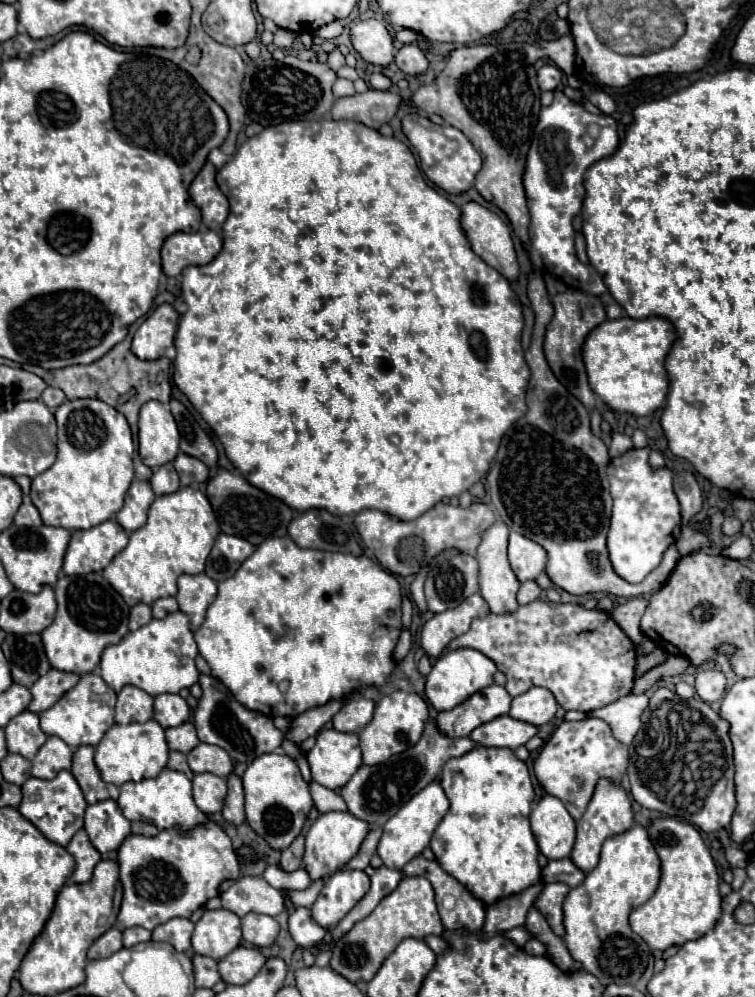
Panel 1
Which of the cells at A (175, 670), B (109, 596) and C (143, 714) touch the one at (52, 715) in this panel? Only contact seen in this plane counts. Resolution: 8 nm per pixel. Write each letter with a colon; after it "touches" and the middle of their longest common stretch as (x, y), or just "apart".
A: touches (105, 682)
B: touches (88, 672)
C: touches (114, 708)

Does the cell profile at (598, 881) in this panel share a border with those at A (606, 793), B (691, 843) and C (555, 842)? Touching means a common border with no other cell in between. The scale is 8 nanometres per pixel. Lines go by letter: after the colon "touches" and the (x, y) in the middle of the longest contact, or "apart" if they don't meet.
A: touches (602, 845)
B: touches (652, 893)
C: apart

